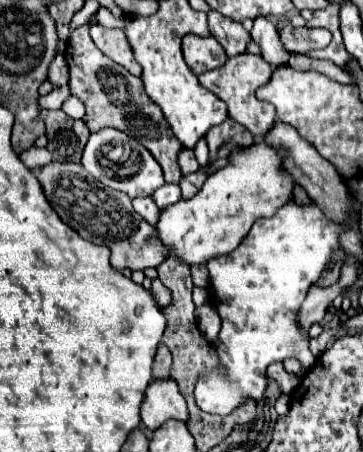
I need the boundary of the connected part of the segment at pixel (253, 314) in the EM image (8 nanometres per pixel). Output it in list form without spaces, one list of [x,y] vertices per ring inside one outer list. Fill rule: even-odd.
[[[288,200],[282,208],[278,208],[274,216],[258,218],[258,222],[252,224],[250,232],[246,234],[246,238],[242,238],[240,246],[232,254],[212,258],[206,264],[210,274],[210,290],[214,294],[214,306],[222,318],[222,330],[216,352],[222,364],[226,366],[226,378],[220,378],[220,372],[200,376],[194,390],[198,408],[222,416],[230,414],[246,398],[260,400],[264,396],[268,382],[266,368],[272,362],[284,362],[286,358],[296,358],[306,370],[316,362],[316,356],[308,346],[310,336],[306,330],[302,330],[298,322],[298,312],[302,302],[306,300],[308,288],[316,284],[334,252],[342,248],[338,232],[342,232],[342,228],[338,228],[338,224],[334,224],[332,220],[326,220],[326,214],[318,208],[318,204],[314,202],[296,204],[294,200]]]

